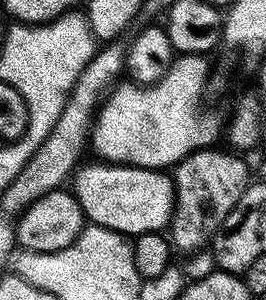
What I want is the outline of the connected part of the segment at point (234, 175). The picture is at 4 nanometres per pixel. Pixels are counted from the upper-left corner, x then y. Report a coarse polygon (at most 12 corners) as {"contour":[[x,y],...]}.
{"contour":[[199,148],[171,169],[177,253],[207,249],[250,177],[245,157]]}

